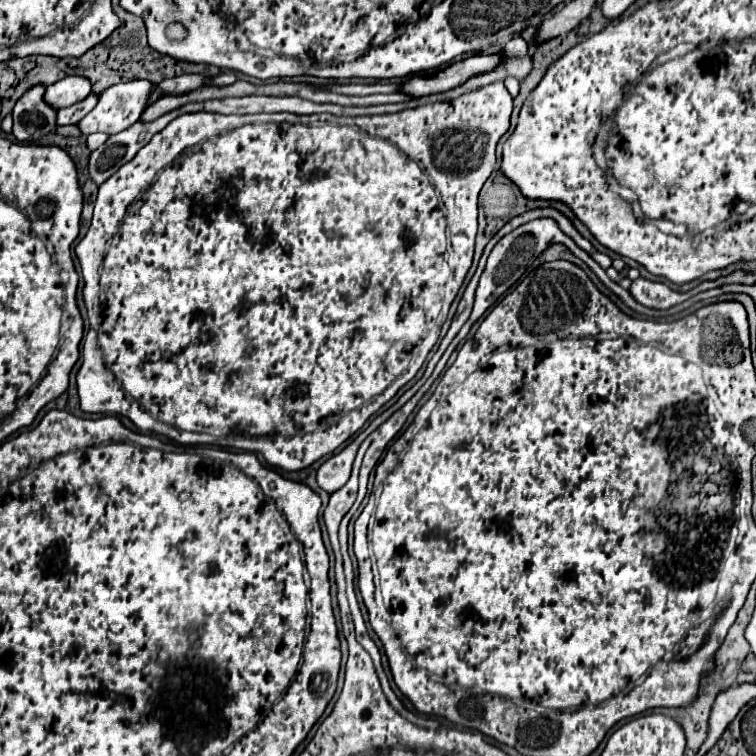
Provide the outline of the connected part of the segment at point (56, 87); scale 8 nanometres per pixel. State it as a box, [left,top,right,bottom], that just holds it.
[46,77,92,107]

